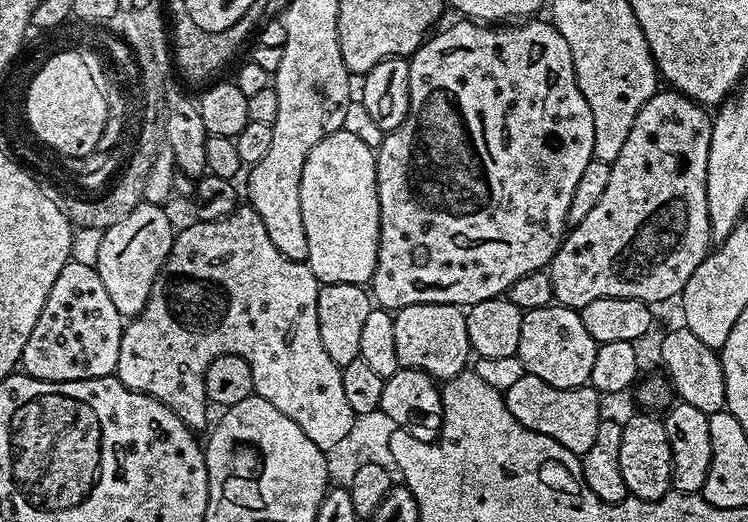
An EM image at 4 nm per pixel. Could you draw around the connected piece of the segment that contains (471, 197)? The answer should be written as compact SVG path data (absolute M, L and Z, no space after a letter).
M467 18L457 19L457 24L449 26L445 32L437 31L431 38L425 39L420 45L419 50L412 53L408 60L408 81L410 90L408 91L408 113L402 122L393 132L387 133L376 153L376 185L378 186L378 202L380 203L380 249L376 259L376 269L370 281L370 292L374 297L375 303L379 307L389 310L399 310L406 306L415 304L458 304L461 306L471 306L478 302L486 302L503 297L518 278L522 278L531 272L538 272L547 269L552 263L554 254L560 248L566 235L566 229L569 227L568 211L570 202L578 190L578 178L582 178L582 170L594 159L592 151L594 150L594 114L582 94L582 90L576 81L576 71L574 62L570 54L570 46L566 46L566 38L558 34L558 30L547 20L541 18L528 18L523 22L513 23L511 26L489 26L484 22L473 22Z

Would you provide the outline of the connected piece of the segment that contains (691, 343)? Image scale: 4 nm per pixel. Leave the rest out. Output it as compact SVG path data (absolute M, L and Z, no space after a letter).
M677 326L673 332L665 334L660 344L660 360L664 363L663 371L672 385L673 393L683 403L695 406L708 416L725 411L726 378L722 374L717 349L706 346L706 342L700 341L689 328Z

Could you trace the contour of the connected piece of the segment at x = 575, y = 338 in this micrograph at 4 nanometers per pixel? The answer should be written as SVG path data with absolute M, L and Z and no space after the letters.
M553 302L546 308L530 308L524 312L516 356L524 363L529 377L550 382L552 388L583 388L592 379L597 347L586 326L582 326L579 311Z

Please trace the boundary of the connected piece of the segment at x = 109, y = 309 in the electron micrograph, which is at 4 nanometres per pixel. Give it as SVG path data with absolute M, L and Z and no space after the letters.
M69 259L68 264L62 266L62 274L54 278L54 286L50 286L50 294L46 294L46 306L42 306L42 314L38 314L38 322L34 322L30 338L26 338L24 352L20 355L23 371L50 382L113 375L118 366L118 350L125 323L125 317L118 314L96 269Z

